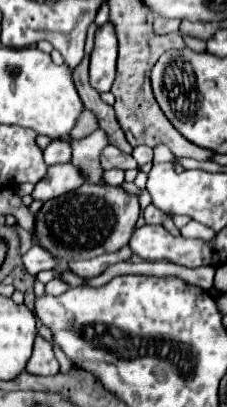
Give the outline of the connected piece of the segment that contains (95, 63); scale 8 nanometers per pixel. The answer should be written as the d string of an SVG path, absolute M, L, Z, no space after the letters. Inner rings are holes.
M106 21L94 35L94 49L90 55L90 85L98 93L110 91L116 75L116 29L110 21Z

